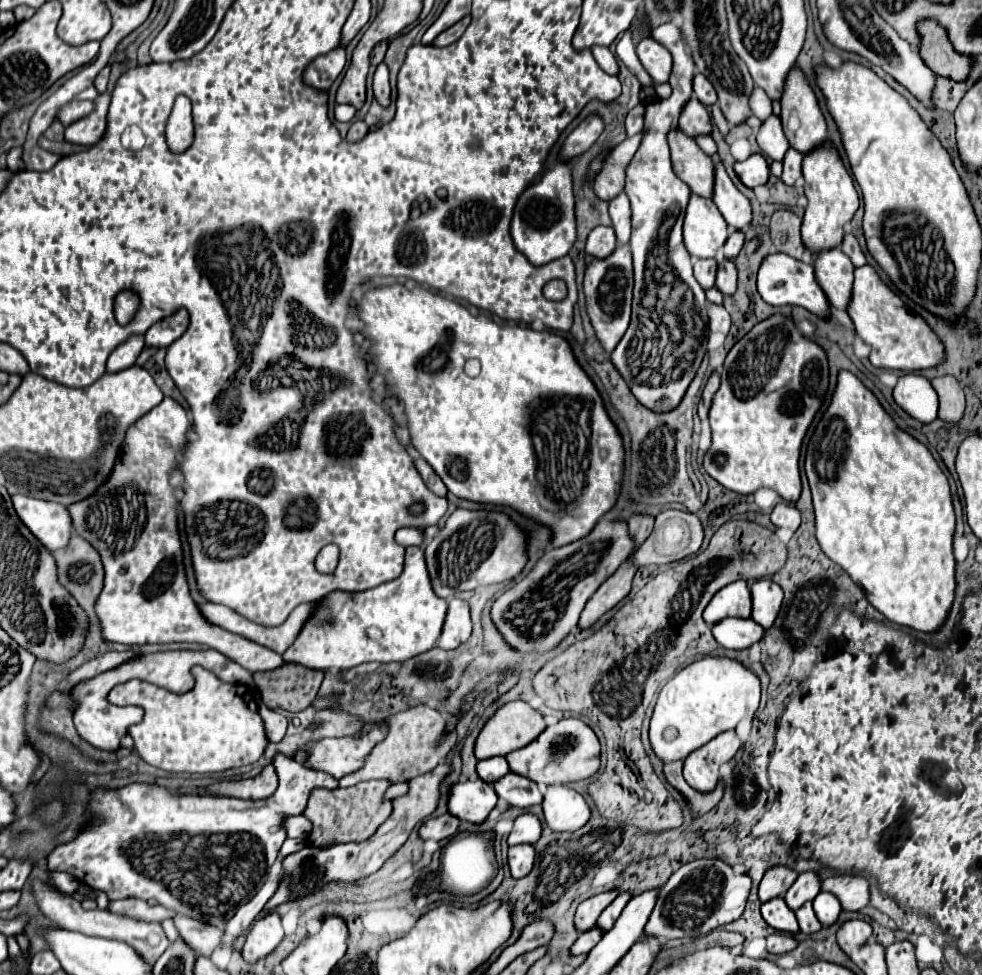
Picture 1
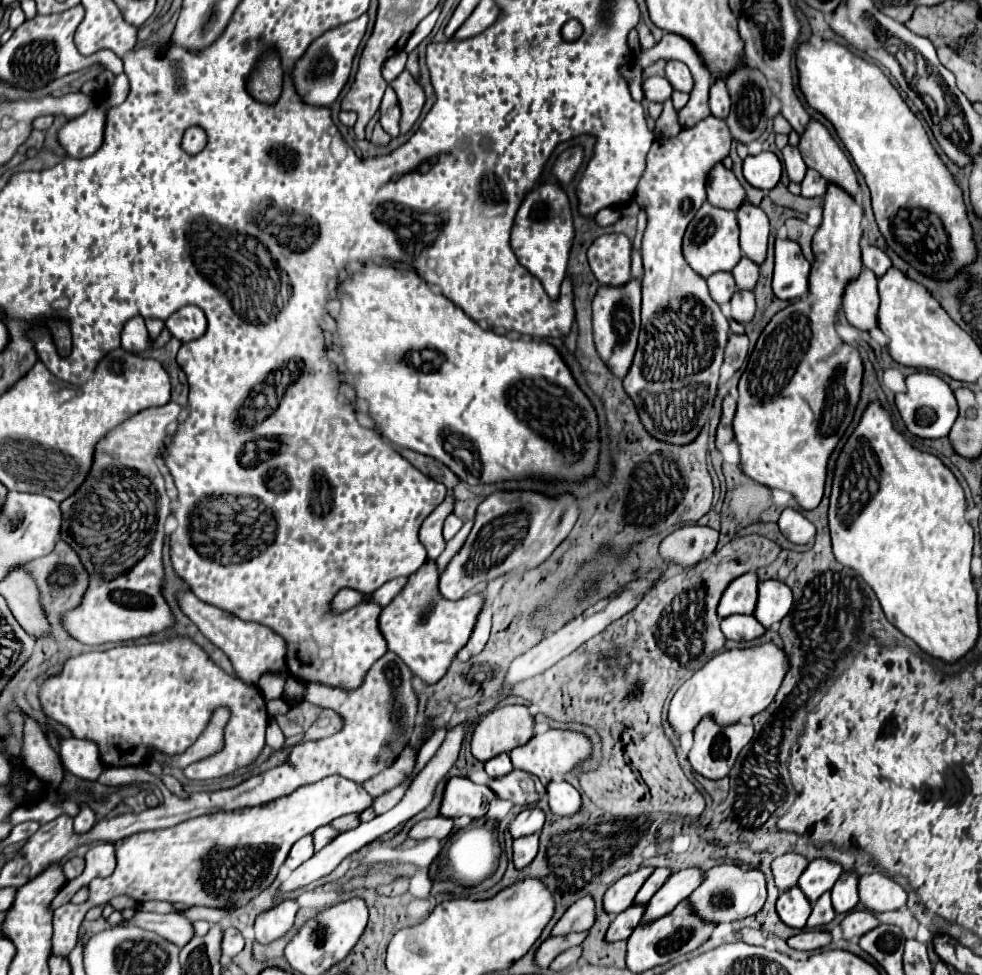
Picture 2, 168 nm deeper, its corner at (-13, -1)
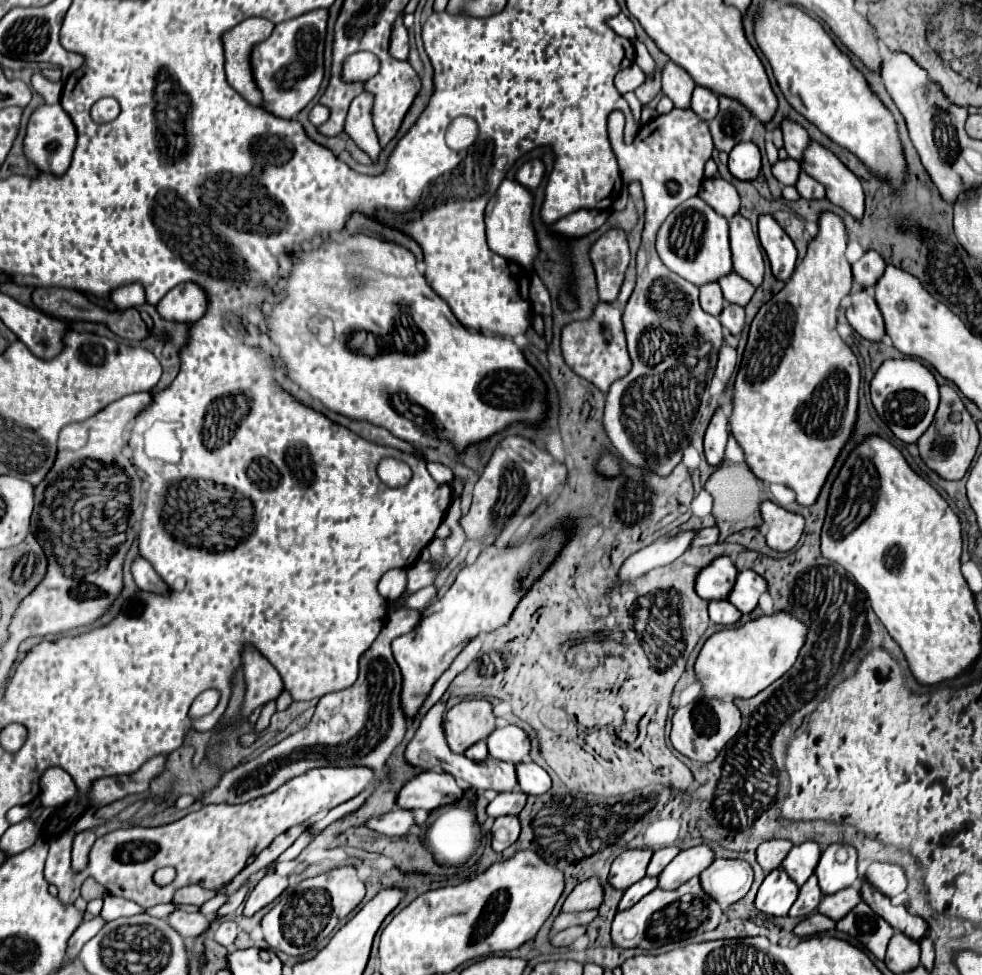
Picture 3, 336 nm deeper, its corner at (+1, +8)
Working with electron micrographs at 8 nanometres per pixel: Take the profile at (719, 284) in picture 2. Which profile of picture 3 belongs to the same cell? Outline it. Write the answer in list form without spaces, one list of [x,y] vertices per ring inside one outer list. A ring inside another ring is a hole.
[[[709,283],[709,287],[701,287],[701,307],[713,315],[713,317],[719,317],[723,307],[725,307],[725,299],[723,299],[723,293],[719,289],[717,283]]]

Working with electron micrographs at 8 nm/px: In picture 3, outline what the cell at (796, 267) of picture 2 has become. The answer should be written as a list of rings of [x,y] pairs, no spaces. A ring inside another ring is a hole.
[[[759,215],[757,235],[769,257],[773,275],[779,281],[787,281],[791,277],[791,273],[795,269],[795,261],[797,261],[797,249],[795,249],[793,241],[771,215]]]

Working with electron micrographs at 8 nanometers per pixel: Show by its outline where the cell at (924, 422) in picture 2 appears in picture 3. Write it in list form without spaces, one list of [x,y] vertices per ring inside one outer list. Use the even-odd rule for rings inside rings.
[[[887,359],[871,379],[871,401],[877,415],[887,423],[897,439],[903,443],[915,443],[931,425],[937,411],[937,381],[933,373],[915,359]]]

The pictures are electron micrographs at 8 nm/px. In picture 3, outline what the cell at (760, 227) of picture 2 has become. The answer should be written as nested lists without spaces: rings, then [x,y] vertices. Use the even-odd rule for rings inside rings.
[[[735,215],[729,221],[731,227],[731,251],[733,251],[733,271],[749,281],[753,287],[763,283],[765,263],[761,245],[751,229],[751,223],[743,215]]]

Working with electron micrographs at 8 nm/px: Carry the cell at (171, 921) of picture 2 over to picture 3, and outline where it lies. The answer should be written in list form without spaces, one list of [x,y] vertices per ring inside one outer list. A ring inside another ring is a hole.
[[[175,911],[173,915],[169,915],[167,921],[185,939],[195,939],[195,937],[203,935],[211,927],[211,923],[213,923],[211,917],[207,917],[207,915],[199,913],[199,911],[195,911],[195,913]]]

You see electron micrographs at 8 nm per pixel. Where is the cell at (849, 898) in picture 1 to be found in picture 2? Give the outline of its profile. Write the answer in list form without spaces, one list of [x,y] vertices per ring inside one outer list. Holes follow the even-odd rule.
[[[885,874],[859,876],[859,900],[871,912],[897,910],[907,902],[907,892]]]

